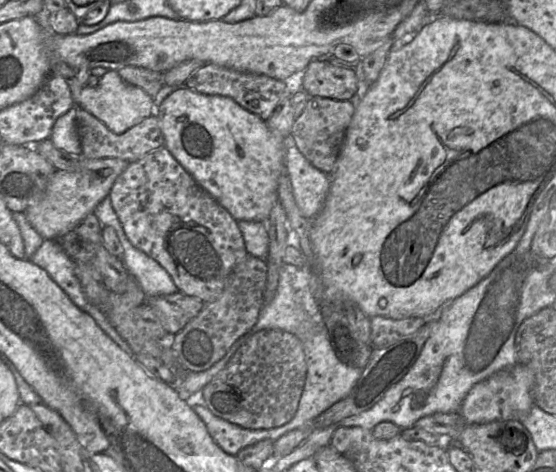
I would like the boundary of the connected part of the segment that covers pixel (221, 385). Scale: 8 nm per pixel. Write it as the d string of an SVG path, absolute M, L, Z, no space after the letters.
M263 329L252 335L231 357L228 364L203 389L204 406L230 423L246 429L282 426L294 416L306 378L306 361L301 341L289 332Z

